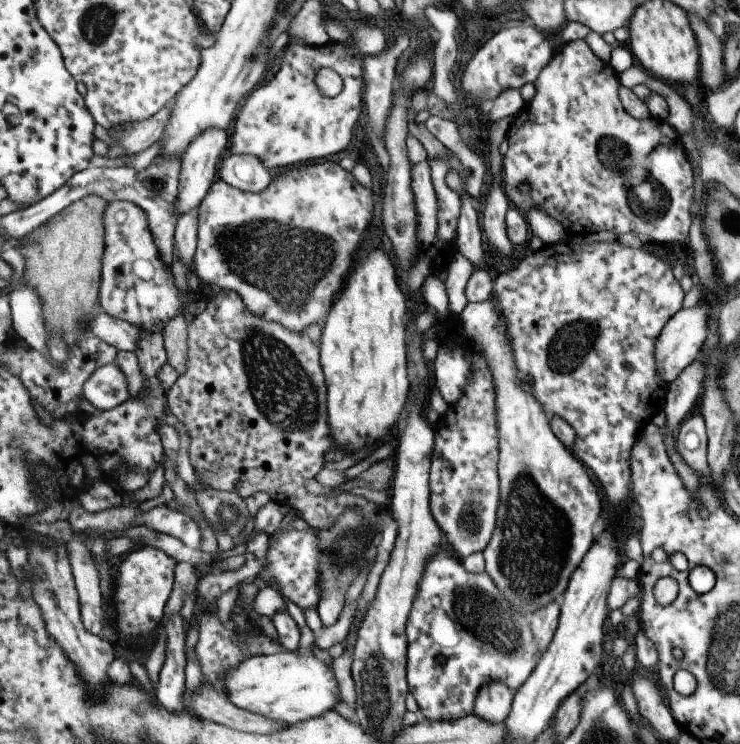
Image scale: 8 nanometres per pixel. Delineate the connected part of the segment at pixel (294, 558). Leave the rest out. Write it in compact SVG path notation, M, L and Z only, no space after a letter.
M293 525L289 531L278 535L277 540L270 542L267 553L267 566L260 575L268 582L276 580L280 591L301 610L317 607L321 600L320 558L322 550L318 539L319 529L297 530Z

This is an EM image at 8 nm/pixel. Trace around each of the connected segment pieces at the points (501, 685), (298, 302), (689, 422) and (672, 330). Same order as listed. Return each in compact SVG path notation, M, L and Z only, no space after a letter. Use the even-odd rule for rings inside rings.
M486 682L476 698L474 712L487 722L506 722L514 708L514 694L506 682Z
M334 159L309 163L302 167L286 170L283 174L276 176L273 182L265 190L262 190L261 193L241 190L227 184L227 182L220 178L211 185L207 196L199 206L198 245L194 258L196 274L203 283L209 284L209 286L216 290L235 291L239 296L242 296L245 306L256 317L261 317L272 323L282 324L290 331L304 333L311 324L317 324L317 322L319 322L320 326L323 326L323 320L331 312L331 306L335 302L337 292L343 288L345 276L349 274L349 268L353 264L353 252L361 244L361 234L369 228L369 224L373 220L373 206L375 206L375 200L373 200L371 189L364 187L351 171L347 172L345 168L341 168L339 163L335 162Z
M694 410L679 426L676 450L697 478L709 473L706 462L706 430L703 417Z
M701 300L694 307L679 309L665 324L654 342L654 365L656 373L669 384L699 354L707 338L709 302Z

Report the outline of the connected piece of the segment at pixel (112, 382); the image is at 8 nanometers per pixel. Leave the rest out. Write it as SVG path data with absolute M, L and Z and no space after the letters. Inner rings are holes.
M117 364L99 368L84 384L83 396L97 409L111 410L130 397L130 382L126 372Z

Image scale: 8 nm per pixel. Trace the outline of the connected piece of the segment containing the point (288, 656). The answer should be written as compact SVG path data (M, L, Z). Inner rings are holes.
M285 650L276 655L255 655L228 670L222 678L228 699L237 707L288 725L321 716L339 702L339 682L333 668L319 658L301 658Z

